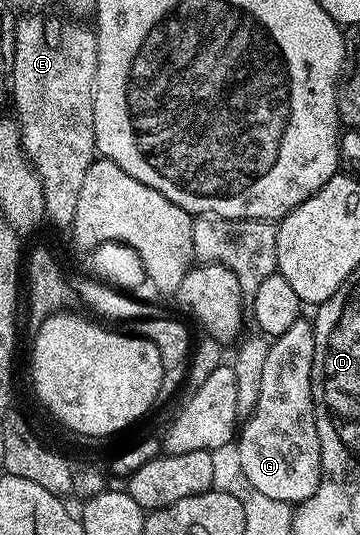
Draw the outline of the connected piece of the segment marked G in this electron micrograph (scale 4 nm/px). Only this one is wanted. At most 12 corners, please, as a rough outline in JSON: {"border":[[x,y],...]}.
{"border":[[312,323],[269,345],[235,443],[241,476],[296,506],[321,481]]}

